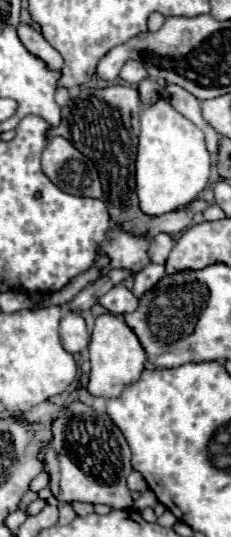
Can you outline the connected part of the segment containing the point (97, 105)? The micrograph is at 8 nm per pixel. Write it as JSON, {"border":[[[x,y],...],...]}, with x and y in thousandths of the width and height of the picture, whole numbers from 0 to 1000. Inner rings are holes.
{"border":[[[485,158],[450,166],[346,166],[338,173],[320,173],[303,192],[268,199],[268,229],[225,244],[234,255],[268,251],[303,266],[320,266],[320,274],[338,274],[338,281],[372,289],[424,315],[450,374],[468,382],[476,412],[494,415],[494,423],[537,426],[563,438],[641,441],[641,445],[658,445],[675,434],[701,430],[762,438],[823,419],[848,393],[883,393],[900,382],[874,371],[848,371],[797,389],[736,393],[684,404],[649,404],[615,397],[589,363],[589,311],[580,311],[597,248],[606,248],[589,233],[597,210],[615,210],[615,188],[597,166],[580,162]]]}

